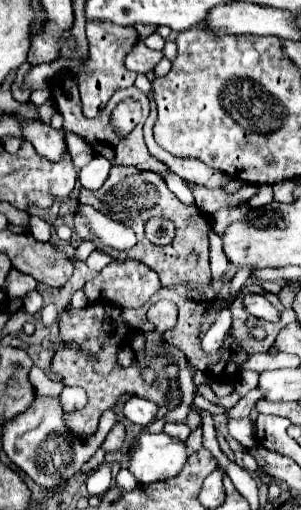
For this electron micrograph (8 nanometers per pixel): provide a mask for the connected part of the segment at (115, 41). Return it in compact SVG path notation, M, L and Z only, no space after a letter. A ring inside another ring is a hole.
M88 23L86 33L88 33L88 43L90 43L89 56L82 67L74 69L74 79L76 79L80 97L82 97L84 115L94 118L100 115L116 91L134 85L136 73L128 71L124 67L124 59L126 59L128 51L132 51L134 43L138 41L138 31L134 27L116 27L110 23L106 23L106 25Z

